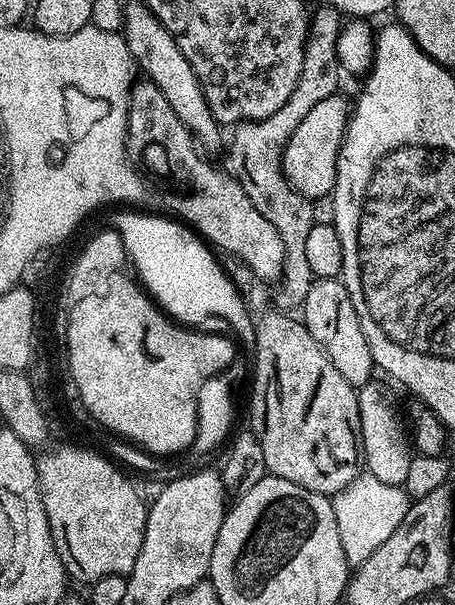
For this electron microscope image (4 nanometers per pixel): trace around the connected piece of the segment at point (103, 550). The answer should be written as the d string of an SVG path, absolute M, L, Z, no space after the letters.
M57 446L48 450L42 458L36 459L37 483L41 486L53 547L61 557L66 575L70 579L78 578L84 584L98 582L103 576L112 574L130 575L143 546L146 500L141 499L140 492L112 466L114 463L108 457L100 458L95 451L84 450L81 446Z

